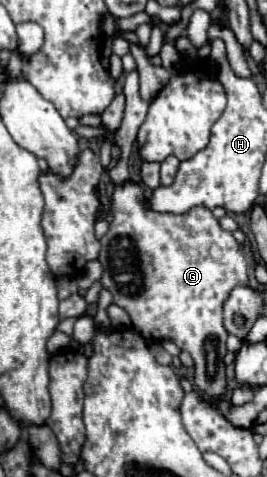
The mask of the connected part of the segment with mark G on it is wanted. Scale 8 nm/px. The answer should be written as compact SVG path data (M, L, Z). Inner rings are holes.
M127 182L115 188L113 222L101 238L99 262L103 264L101 284L113 294L113 302L129 312L133 328L143 338L171 340L181 350L187 350L195 360L195 386L207 400L225 396L225 364L227 330L223 326L223 304L235 286L249 286L247 260L231 232L219 226L219 220L205 206L195 206L185 214L153 212L143 200L143 188Z

